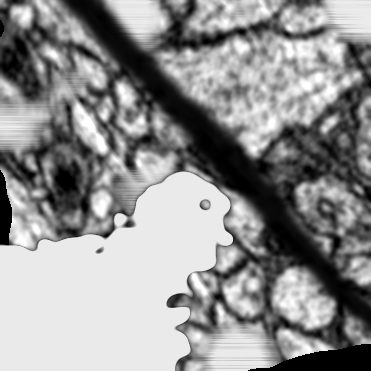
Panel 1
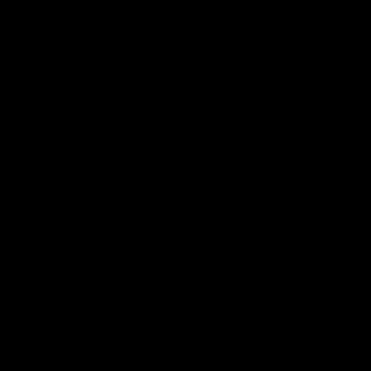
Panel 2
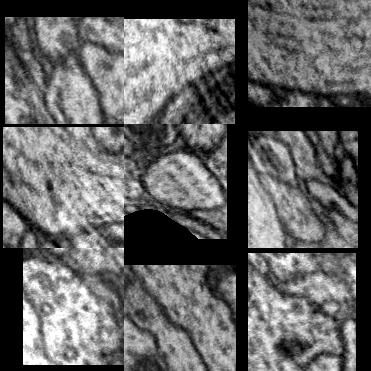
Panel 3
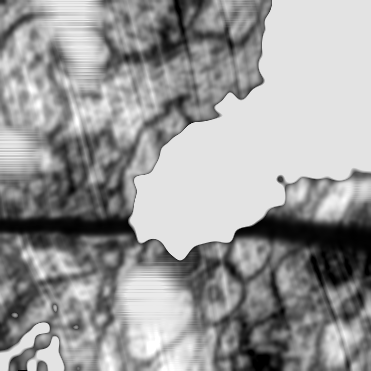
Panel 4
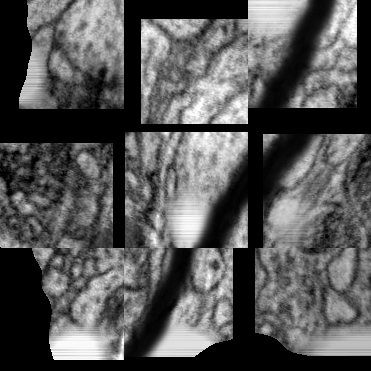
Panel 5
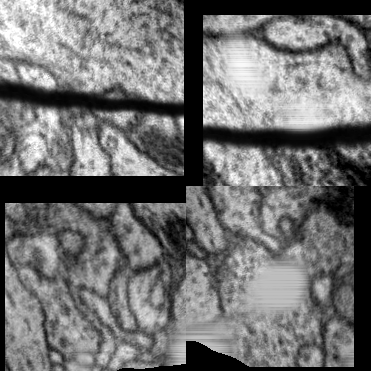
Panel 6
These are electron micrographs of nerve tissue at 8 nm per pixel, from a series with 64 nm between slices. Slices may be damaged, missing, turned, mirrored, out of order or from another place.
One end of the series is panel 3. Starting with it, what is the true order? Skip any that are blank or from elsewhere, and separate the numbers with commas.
3, 6, 1, 4, 5

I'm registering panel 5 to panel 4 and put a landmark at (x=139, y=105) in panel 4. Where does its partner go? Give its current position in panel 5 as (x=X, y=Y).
(x=204, y=100)

